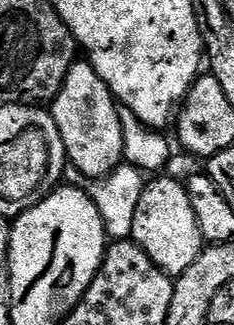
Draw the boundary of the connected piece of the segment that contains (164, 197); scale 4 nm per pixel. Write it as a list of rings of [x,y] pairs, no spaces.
[[[160,175],[156,181],[148,180],[144,193],[137,204],[137,211],[133,220],[133,229],[130,240],[142,247],[159,269],[163,269],[168,275],[184,273],[203,253],[205,242],[201,235],[201,227],[197,225],[197,215],[193,211],[193,203],[189,203],[186,184],[182,180],[166,175]]]

